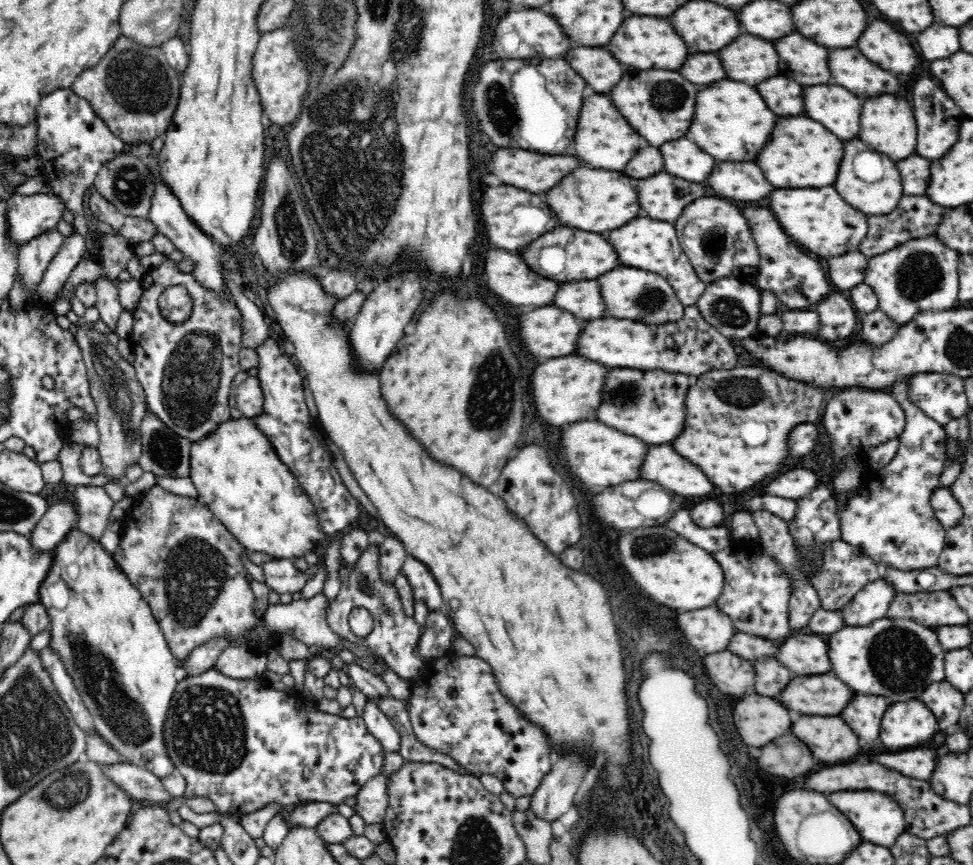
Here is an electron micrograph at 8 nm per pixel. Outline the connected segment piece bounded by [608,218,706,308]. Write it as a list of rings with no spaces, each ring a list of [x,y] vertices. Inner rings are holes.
[[[634,218],[628,224],[624,224],[622,228],[612,230],[608,234],[608,242],[618,252],[622,264],[654,272],[664,277],[672,285],[684,308],[694,305],[698,296],[706,288],[706,283],[700,280],[688,261],[688,257],[679,243],[679,235],[676,234],[675,227],[670,226],[668,222],[650,220],[650,218]]]

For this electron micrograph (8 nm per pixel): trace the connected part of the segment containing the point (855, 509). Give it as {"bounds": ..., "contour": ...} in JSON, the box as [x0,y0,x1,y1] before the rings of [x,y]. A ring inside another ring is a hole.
{"bounds":[839,376,947,572],"contour":[[[911,376],[896,378],[887,390],[900,403],[906,417],[896,456],[883,469],[867,469],[858,494],[852,495],[845,509],[839,510],[842,541],[858,547],[881,567],[892,566],[904,572],[938,567],[947,536],[946,528],[930,507],[932,493],[938,488],[938,478],[945,467],[946,431],[911,401],[910,381]]]}

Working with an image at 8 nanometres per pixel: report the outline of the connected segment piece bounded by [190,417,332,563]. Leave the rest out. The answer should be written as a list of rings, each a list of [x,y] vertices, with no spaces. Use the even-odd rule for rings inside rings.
[[[243,417],[236,420],[226,421],[222,423],[218,429],[216,429],[211,435],[199,440],[198,442],[191,443],[190,449],[190,472],[193,484],[199,492],[200,499],[204,504],[212,511],[212,514],[220,520],[220,522],[238,539],[238,543],[242,545],[242,548],[250,552],[262,552],[268,555],[273,560],[290,560],[291,563],[297,559],[304,559],[307,552],[318,553],[321,556],[321,552],[325,551],[326,546],[332,537],[322,528],[320,519],[316,514],[314,503],[310,500],[310,497],[305,493],[304,488],[298,482],[298,479],[290,472],[290,469],[280,460],[275,448],[272,447],[272,443],[268,441],[264,433],[260,433],[260,429],[256,428],[256,425],[252,423],[252,419]]]

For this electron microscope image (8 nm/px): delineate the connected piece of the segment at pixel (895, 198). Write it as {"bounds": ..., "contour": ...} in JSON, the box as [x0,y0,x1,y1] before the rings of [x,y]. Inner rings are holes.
{"bounds":[834,140,904,216],"contour":[[[850,140],[850,142],[844,144],[844,158],[842,158],[842,164],[840,164],[840,170],[838,170],[838,178],[836,178],[836,182],[834,182],[834,188],[838,190],[838,194],[840,194],[848,204],[867,216],[888,214],[896,208],[899,200],[904,195],[900,173],[896,170],[895,161],[884,157],[884,176],[882,176],[880,180],[876,180],[876,182],[864,182],[864,180],[860,180],[860,178],[854,174],[854,170],[852,170],[852,160],[854,160],[854,156],[856,156],[858,152],[864,152],[864,150],[868,150],[868,148],[866,148],[866,144],[864,144],[862,140]]]}

